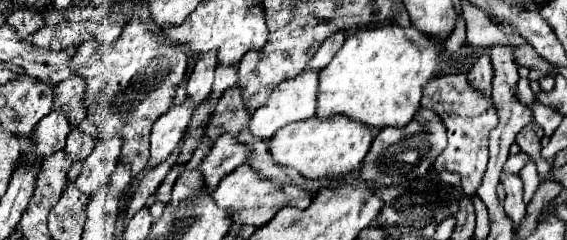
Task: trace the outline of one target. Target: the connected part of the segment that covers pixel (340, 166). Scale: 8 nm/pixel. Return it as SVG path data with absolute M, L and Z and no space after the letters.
M314 116L310 120L294 122L278 130L278 134L274 134L274 138L270 140L268 150L274 162L296 168L304 178L322 180L352 174L352 170L360 166L366 152L370 150L370 144L372 144L372 132L368 126L362 126L360 122L348 118L320 120Z

